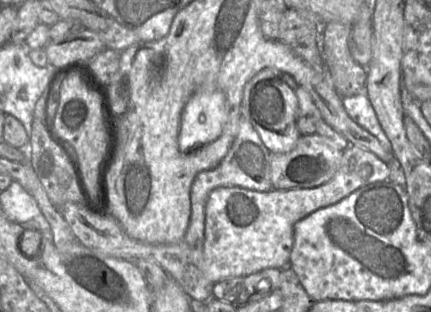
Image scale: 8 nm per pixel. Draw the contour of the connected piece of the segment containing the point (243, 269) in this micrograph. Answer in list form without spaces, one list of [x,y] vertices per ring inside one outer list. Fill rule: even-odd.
[[[349,145],[340,167],[324,185],[310,189],[271,189],[258,192],[240,187],[218,187],[205,206],[202,273],[216,283],[232,277],[246,277],[267,268],[289,267],[294,245],[294,226],[311,213],[336,204],[355,190],[388,181],[388,164],[374,153]]]

